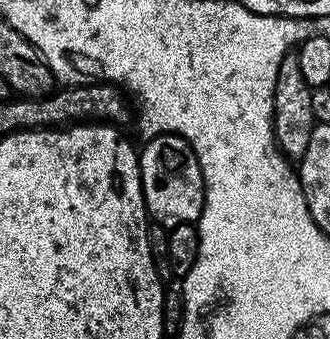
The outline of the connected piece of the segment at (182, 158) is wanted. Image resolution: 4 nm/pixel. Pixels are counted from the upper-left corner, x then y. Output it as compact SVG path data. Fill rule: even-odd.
M162 133L154 135L144 142L145 150L139 153L141 163L141 190L145 196L146 210L154 222L165 226L166 229L174 229L177 225L194 224L201 217L205 206L205 184L197 157L191 146L175 133Z

